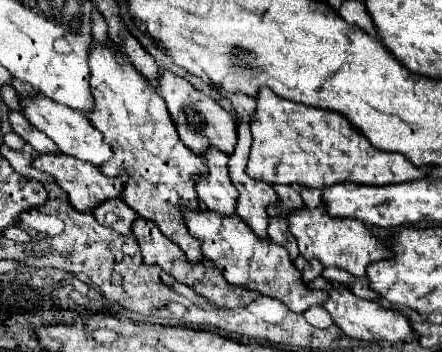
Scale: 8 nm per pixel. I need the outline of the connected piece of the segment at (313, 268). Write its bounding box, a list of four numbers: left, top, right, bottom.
[294,255,323,280]

